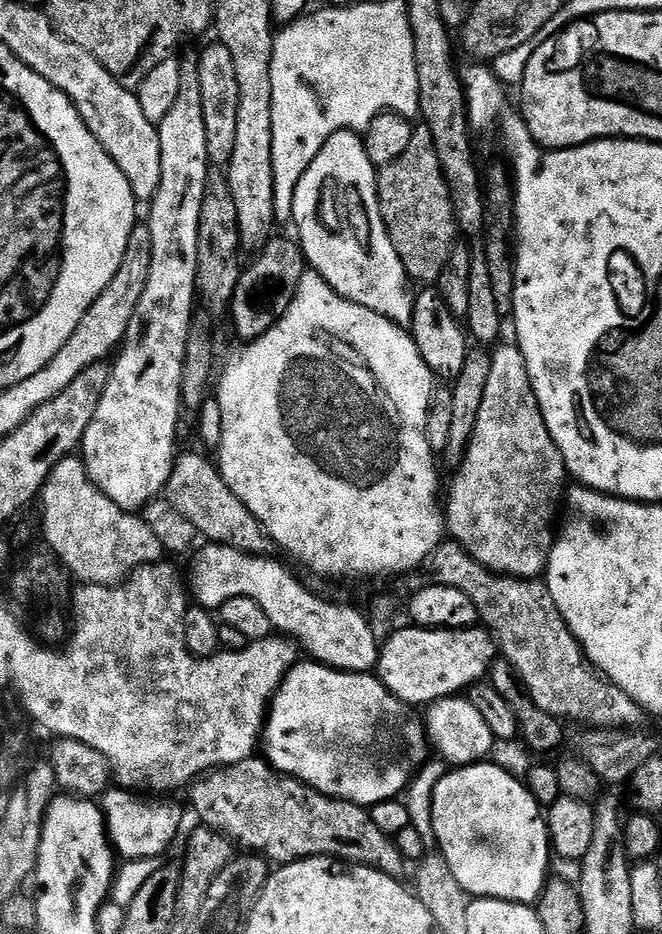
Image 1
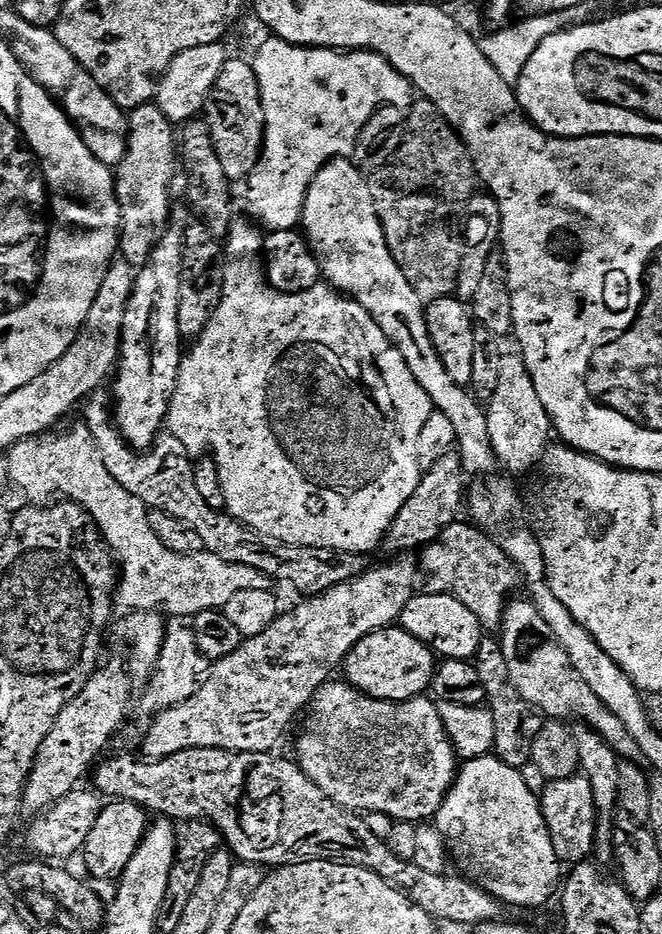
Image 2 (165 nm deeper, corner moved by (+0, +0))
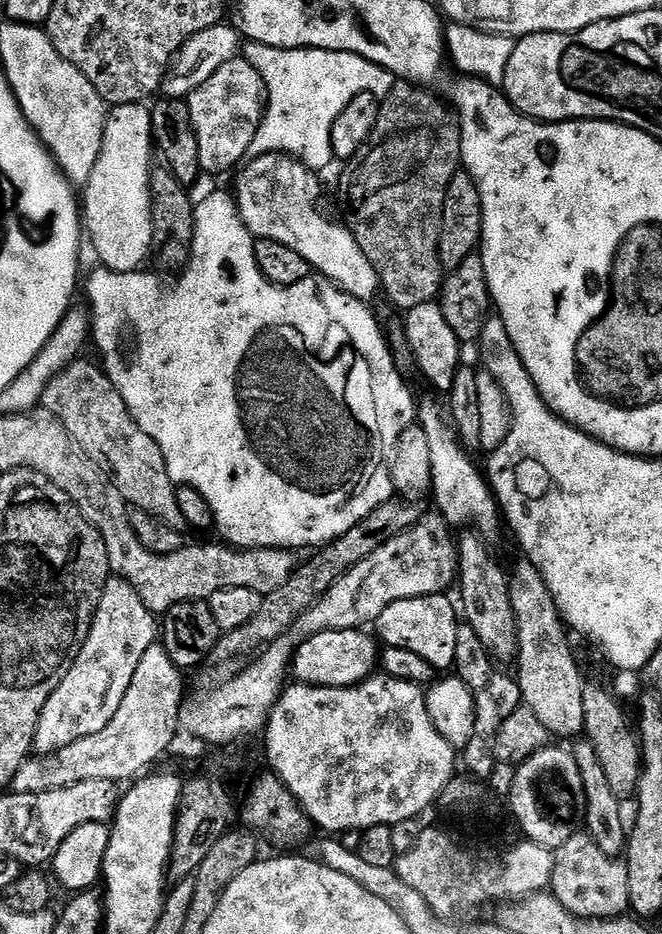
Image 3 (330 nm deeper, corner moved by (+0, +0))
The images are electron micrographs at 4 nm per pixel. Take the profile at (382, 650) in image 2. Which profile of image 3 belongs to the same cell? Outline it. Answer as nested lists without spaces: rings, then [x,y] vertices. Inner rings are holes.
[[[333,626],[325,632],[316,632],[296,648],[296,657],[290,660],[290,672],[301,684],[313,684],[316,688],[349,688],[360,684],[378,668],[377,641],[367,636],[359,627]]]

